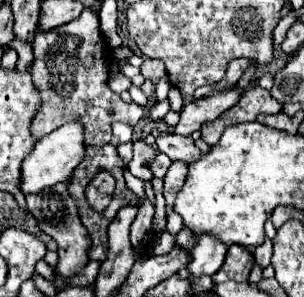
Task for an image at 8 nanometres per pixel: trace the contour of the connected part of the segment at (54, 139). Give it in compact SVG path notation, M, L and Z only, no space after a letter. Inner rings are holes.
M66 123L60 129L48 133L46 137L42 137L34 145L32 153L22 163L20 191L24 195L28 195L28 193L40 193L40 191L50 189L52 185L60 183L60 181L66 181L72 175L74 167L82 161L84 151L86 151L86 147L84 147L84 137L82 137L82 127L78 123Z

